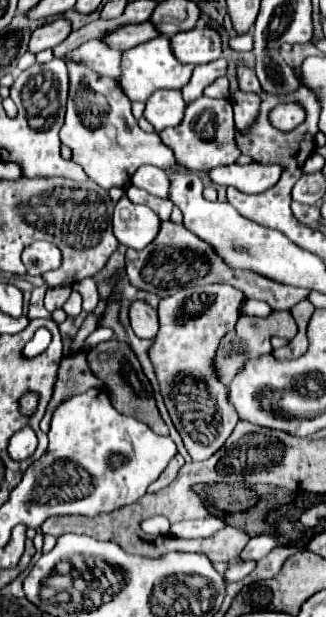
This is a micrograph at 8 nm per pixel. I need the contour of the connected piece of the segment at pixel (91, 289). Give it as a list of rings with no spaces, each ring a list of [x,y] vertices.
[[[94,278],[82,280],[82,282],[78,282],[74,288],[80,292],[80,296],[82,296],[82,300],[84,300],[84,304],[82,304],[82,310],[84,310],[84,312],[92,312],[92,310],[96,308],[98,300],[100,300],[100,294],[98,294],[96,280],[94,280]]]

